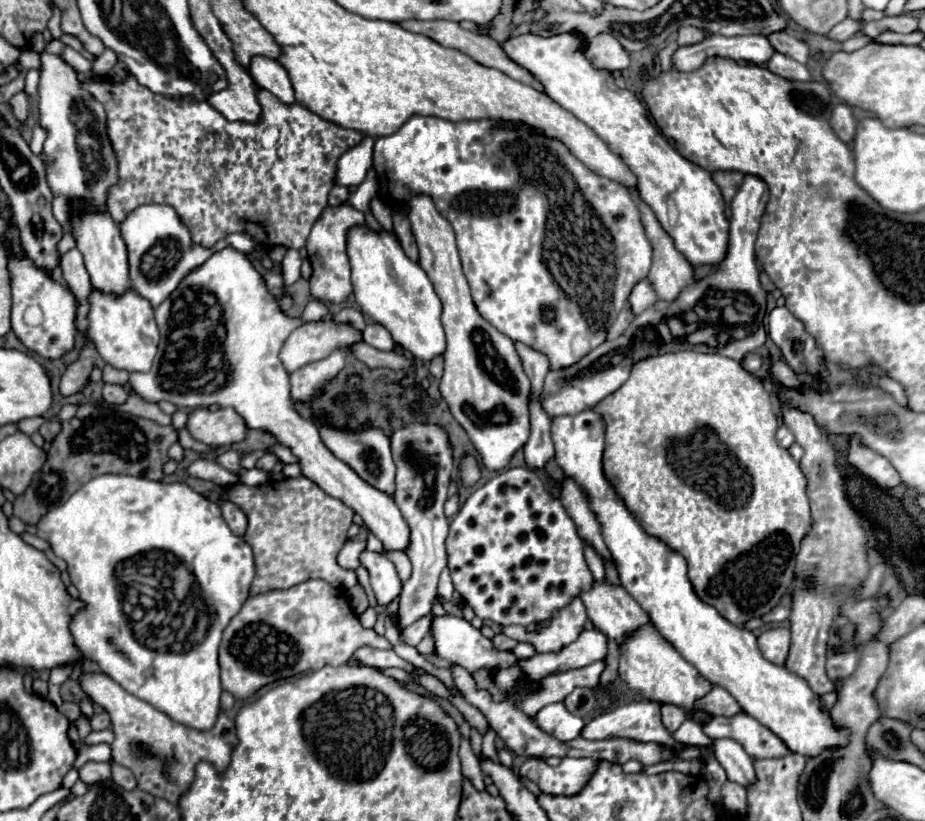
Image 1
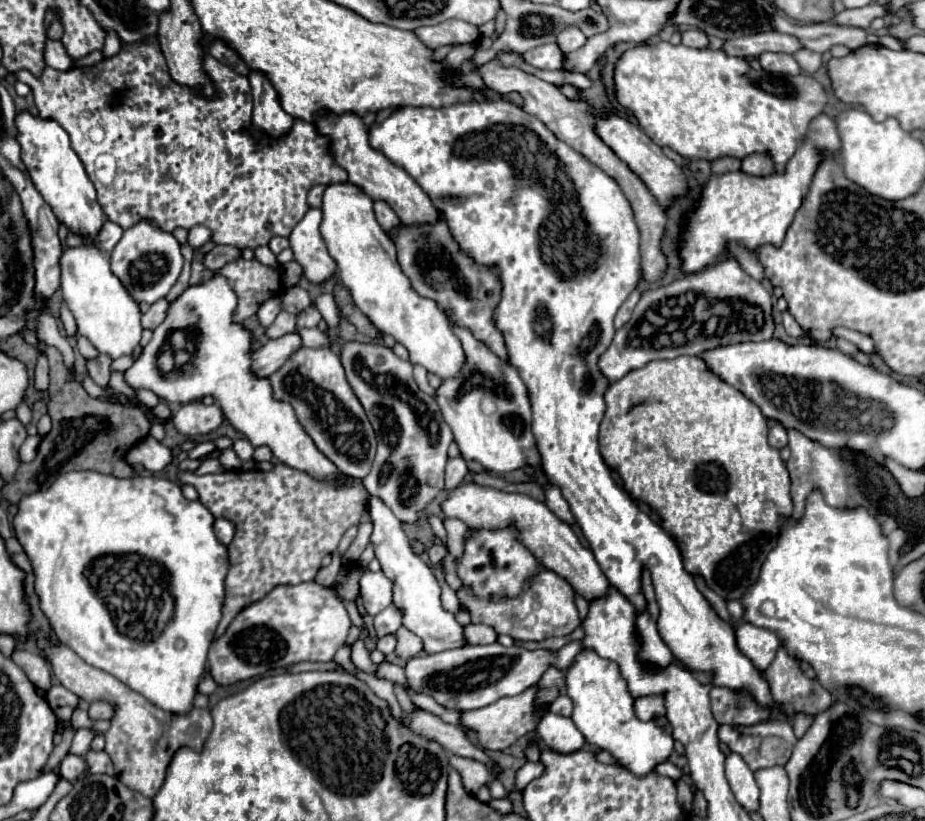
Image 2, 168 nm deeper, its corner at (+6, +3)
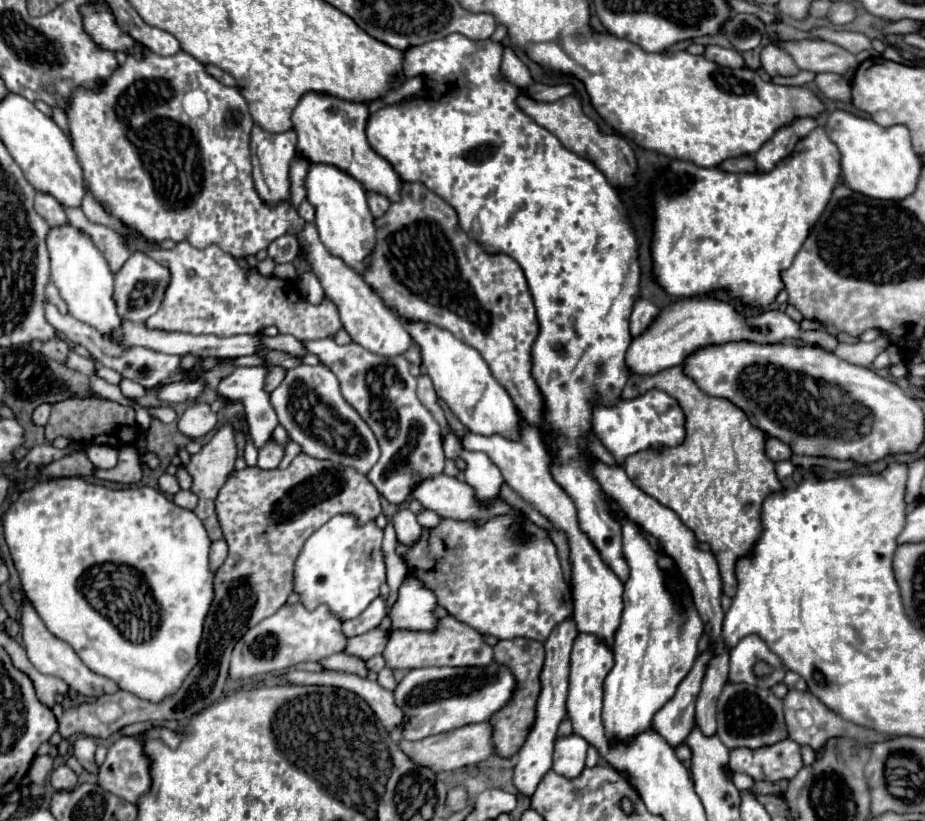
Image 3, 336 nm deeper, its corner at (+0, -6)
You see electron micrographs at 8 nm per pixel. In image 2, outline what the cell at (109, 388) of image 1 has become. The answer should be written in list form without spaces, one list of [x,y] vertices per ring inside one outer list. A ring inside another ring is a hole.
[[[98,356],[96,360],[90,360],[88,362],[88,372],[90,372],[90,378],[100,386],[100,388],[108,388],[108,382],[110,382],[110,358],[108,356]]]

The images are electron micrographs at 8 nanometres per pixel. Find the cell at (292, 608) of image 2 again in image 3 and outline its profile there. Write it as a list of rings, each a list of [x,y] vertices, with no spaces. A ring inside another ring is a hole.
[[[300,603],[282,605],[272,617],[266,617],[256,627],[248,629],[236,643],[230,661],[230,677],[248,679],[270,671],[290,669],[302,661],[320,661],[324,657],[340,653],[348,641],[344,633],[340,633],[340,625],[342,621],[336,621],[336,617],[332,617],[332,613],[328,613],[328,609],[324,609],[322,605],[312,613],[308,613]]]

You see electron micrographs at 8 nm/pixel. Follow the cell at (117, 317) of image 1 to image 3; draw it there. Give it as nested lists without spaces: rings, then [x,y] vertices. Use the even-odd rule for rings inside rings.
[[[66,223],[60,227],[50,227],[46,235],[46,247],[50,255],[50,277],[60,291],[60,297],[68,305],[68,313],[98,329],[104,337],[110,337],[110,333],[120,327],[122,319],[118,317],[112,301],[114,275],[92,237]]]

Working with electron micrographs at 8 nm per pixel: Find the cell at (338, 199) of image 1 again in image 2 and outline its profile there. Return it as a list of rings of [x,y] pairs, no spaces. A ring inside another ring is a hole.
[[[318,184],[318,186],[314,186],[314,188],[308,192],[308,204],[310,204],[312,208],[320,208],[320,206],[322,206],[322,194],[324,194],[324,190],[326,190],[326,186],[324,186],[324,184]]]

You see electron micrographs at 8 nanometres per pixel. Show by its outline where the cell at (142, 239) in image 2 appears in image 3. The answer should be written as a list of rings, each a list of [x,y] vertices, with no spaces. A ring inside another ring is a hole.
[[[132,253],[130,259],[124,263],[124,267],[116,273],[114,283],[114,301],[118,315],[128,321],[144,323],[150,315],[154,315],[160,307],[160,301],[164,299],[164,289],[168,287],[168,269],[162,265],[156,265],[150,257],[144,257],[144,253]]]

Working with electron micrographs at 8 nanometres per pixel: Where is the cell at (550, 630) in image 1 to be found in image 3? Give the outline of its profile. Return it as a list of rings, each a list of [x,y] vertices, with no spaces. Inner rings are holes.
[[[518,507],[512,509],[518,511],[518,515],[498,515],[482,525],[474,521],[442,519],[432,529],[422,527],[422,537],[414,545],[396,543],[396,553],[404,561],[408,575],[420,579],[424,587],[434,591],[438,605],[460,623],[466,623],[478,633],[486,633],[496,639],[526,637],[544,643],[550,631],[572,615],[572,591],[564,581],[556,545],[552,543],[550,535],[534,525]],[[516,519],[522,521],[518,529],[514,529]]]

